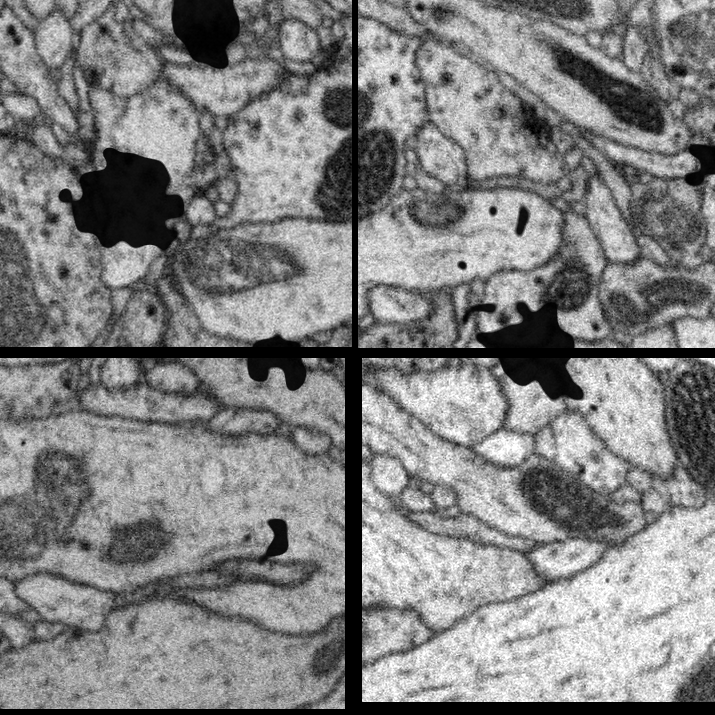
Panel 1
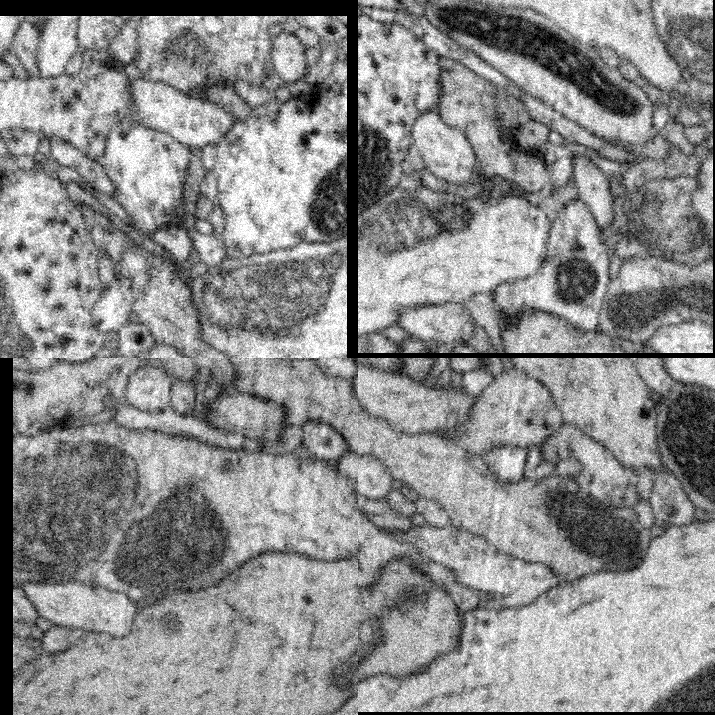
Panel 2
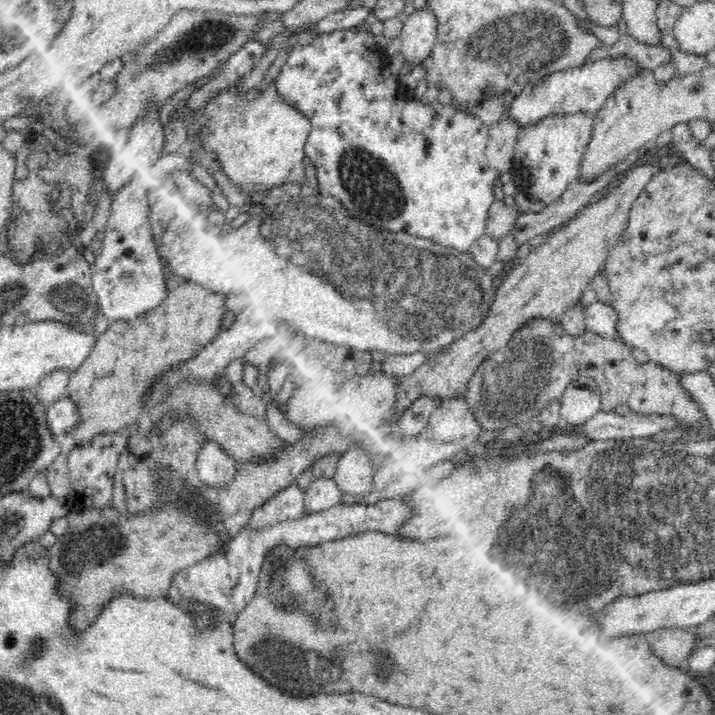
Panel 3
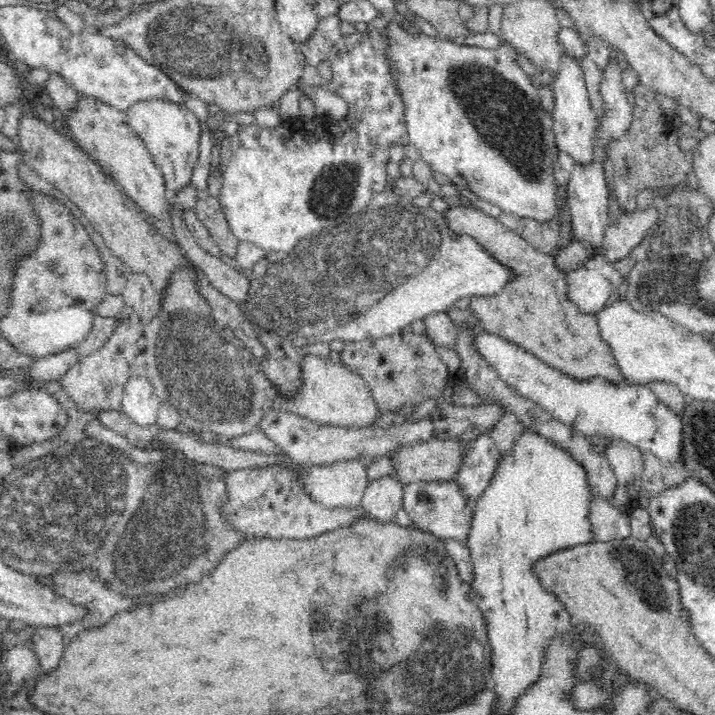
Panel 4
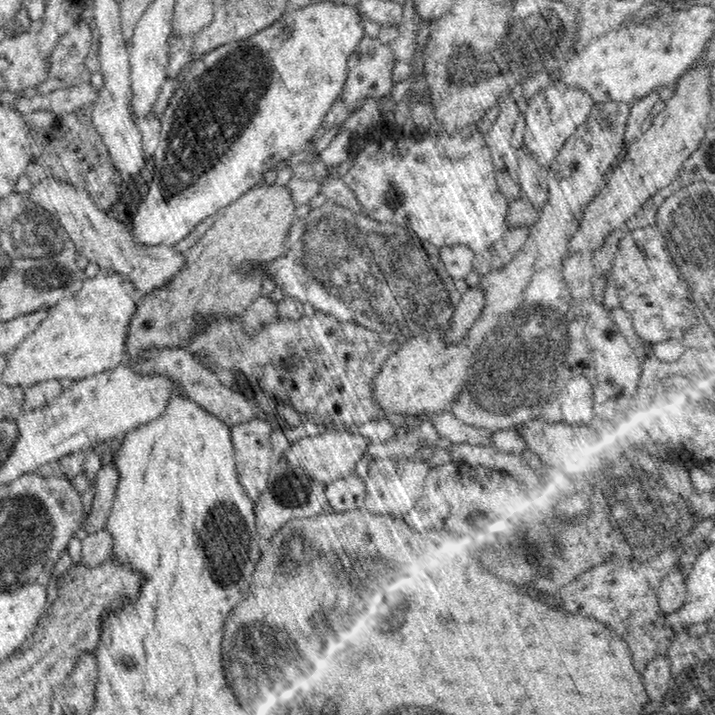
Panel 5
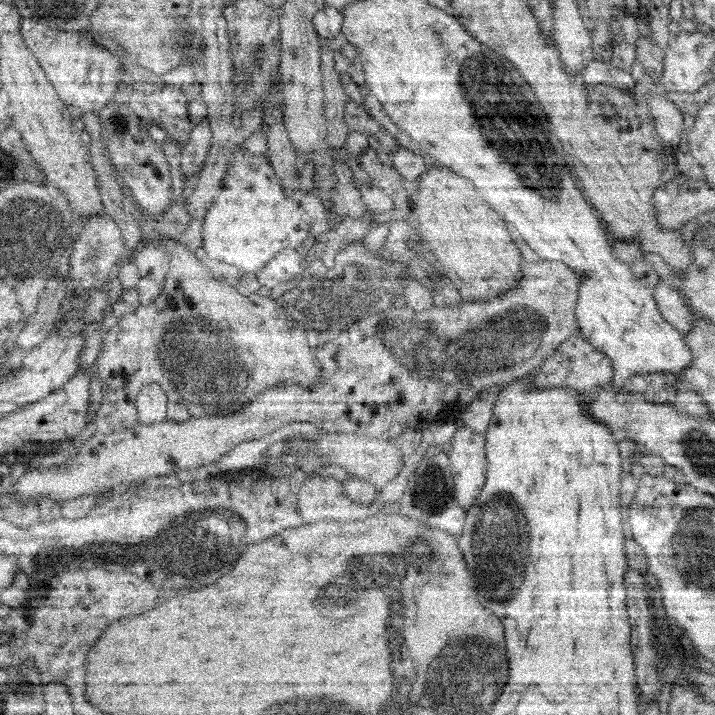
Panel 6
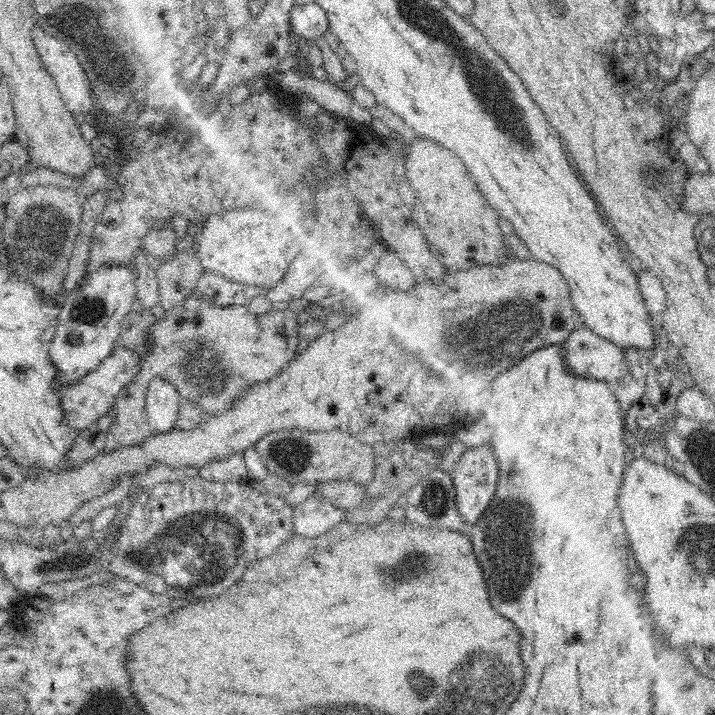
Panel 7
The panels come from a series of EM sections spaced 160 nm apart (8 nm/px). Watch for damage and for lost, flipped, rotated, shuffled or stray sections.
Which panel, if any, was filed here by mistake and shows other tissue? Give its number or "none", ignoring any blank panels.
none

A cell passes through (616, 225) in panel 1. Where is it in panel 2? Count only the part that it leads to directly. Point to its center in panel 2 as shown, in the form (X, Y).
(592, 185)

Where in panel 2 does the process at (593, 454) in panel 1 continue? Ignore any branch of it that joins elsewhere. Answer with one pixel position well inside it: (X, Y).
(604, 477)

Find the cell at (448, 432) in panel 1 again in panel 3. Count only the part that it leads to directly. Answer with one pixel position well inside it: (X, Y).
(371, 400)

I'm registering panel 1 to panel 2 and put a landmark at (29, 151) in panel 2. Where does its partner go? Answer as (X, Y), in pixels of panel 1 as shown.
(34, 125)

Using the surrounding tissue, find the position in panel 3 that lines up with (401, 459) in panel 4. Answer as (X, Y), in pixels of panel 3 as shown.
(309, 455)

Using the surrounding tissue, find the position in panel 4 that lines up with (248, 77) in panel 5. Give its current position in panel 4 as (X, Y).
(472, 82)

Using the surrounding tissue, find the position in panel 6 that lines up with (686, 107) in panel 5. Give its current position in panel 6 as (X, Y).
(34, 112)

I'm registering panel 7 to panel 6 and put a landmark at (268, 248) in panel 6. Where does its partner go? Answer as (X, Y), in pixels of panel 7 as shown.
(273, 253)

